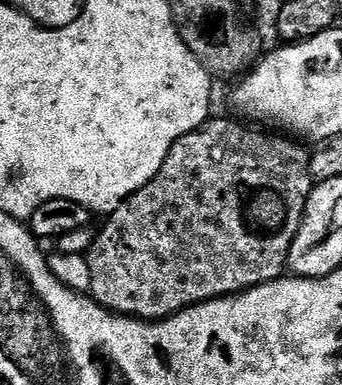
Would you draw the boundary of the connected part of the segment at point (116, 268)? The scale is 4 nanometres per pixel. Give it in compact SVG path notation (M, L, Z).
M210 119L191 134L179 138L175 146L167 154L161 167L161 173L143 190L139 190L131 198L127 198L119 206L119 210L108 213L105 225L93 237L93 245L89 247L87 259L91 266L91 295L98 304L123 316L132 316L139 320L163 320L166 316L173 316L177 312L205 300L218 300L221 296L231 296L238 292L246 292L260 284L272 280L282 279L289 263L289 251L295 242L295 234L299 234L299 226L305 217L305 207L309 196L315 187L315 181L309 172L308 151L300 148L302 145L296 139L286 138L281 134L268 136L268 131L258 130L256 127L244 128L233 120Z

